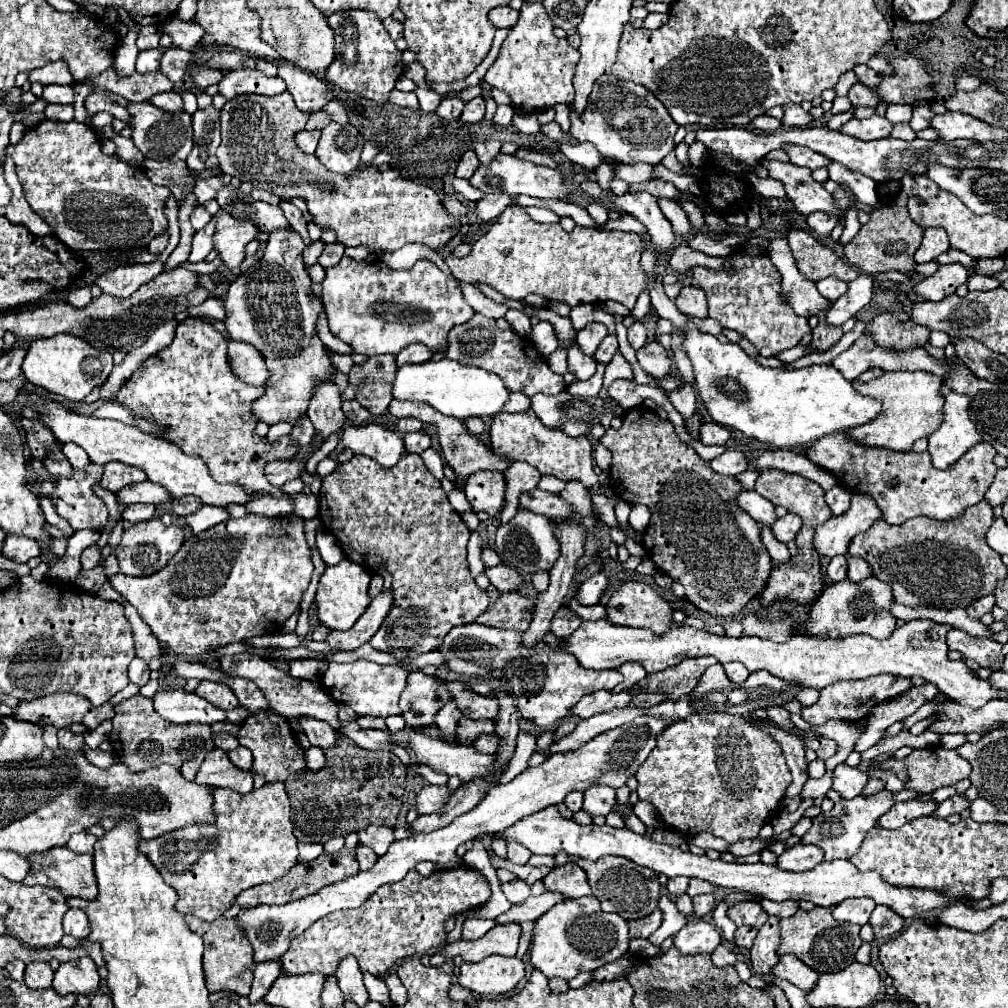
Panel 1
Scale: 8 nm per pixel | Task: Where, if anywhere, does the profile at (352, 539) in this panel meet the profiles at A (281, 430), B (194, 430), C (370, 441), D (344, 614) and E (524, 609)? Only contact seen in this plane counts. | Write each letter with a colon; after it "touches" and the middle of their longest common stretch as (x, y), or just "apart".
A: apart
B: touches (318, 506)
C: touches (378, 463)
D: touches (359, 564)
E: touches (481, 614)

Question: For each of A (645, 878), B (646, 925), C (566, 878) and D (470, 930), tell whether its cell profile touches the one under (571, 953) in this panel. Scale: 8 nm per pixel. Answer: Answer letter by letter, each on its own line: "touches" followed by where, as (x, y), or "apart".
A: touches (608, 911)
B: touches (627, 930)
C: touches (579, 896)
D: apart

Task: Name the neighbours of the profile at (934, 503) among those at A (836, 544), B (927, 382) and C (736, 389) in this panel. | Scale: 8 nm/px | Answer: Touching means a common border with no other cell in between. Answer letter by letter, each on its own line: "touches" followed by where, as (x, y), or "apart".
A: touches (872, 500)
B: touches (871, 446)
C: touches (828, 434)

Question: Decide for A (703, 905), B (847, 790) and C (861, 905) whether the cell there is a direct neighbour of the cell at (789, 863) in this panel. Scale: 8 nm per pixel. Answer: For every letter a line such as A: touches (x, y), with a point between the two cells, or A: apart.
A: apart
B: apart
C: apart

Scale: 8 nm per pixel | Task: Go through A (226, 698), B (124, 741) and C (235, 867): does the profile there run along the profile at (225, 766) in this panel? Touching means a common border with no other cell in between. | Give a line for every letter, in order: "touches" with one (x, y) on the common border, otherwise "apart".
A: apart
B: touches (202, 762)
C: touches (234, 790)

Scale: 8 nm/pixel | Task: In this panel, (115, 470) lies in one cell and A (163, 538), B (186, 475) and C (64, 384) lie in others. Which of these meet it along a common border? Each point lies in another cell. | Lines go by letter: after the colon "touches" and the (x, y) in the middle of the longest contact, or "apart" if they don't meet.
A: apart
B: touches (128, 464)
C: apart

